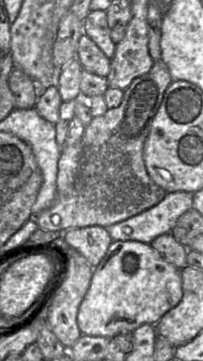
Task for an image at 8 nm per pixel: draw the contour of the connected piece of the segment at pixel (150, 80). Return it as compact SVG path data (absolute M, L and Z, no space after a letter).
M162 60L154 61L150 71L135 78L124 90L118 107L93 117L82 136L83 152L71 193L60 194L53 204L34 219L46 231L61 231L88 226L107 227L124 221L155 205L167 192L149 177L143 155L144 142L154 116L172 82Z

